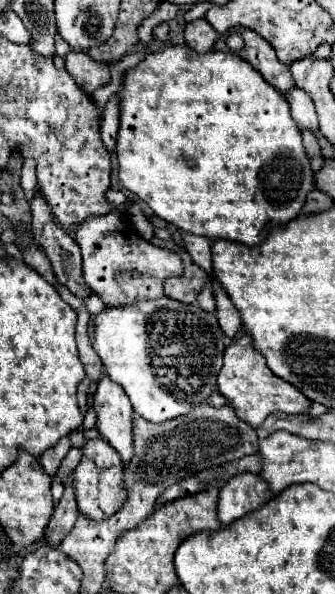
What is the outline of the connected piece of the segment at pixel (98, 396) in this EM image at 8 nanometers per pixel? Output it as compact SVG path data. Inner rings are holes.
M103 377L95 391L97 429L103 439L121 455L123 463L133 457L133 407L117 383Z

